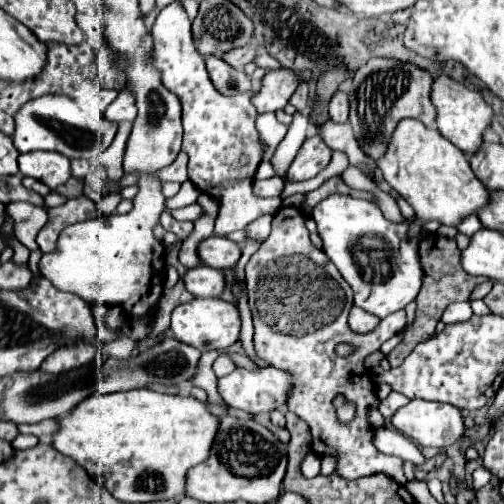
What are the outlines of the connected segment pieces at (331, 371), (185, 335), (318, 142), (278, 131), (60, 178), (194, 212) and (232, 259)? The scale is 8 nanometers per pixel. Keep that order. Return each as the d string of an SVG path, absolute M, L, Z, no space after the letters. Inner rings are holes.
M283 206L277 210L271 222L271 234L261 248L251 256L245 266L249 308L255 326L255 350L261 358L275 368L293 374L293 386L289 388L289 410L303 418L313 434L311 448L319 456L337 454L337 472L343 478L361 478L373 474L389 474L401 486L407 484L403 474L403 460L387 456L373 446L373 428L367 424L367 410L379 406L375 384L365 370L363 360L375 352L385 340L399 334L405 328L405 310L393 312L383 318L369 334L353 334L347 324L347 316L353 304L353 290L343 280L339 270L309 240L309 232L303 226L305 216L293 208ZM273 330L313 330L303 336L279 334ZM349 344L353 352L349 356L337 356L335 346ZM343 394L357 406L351 422L341 422L333 408L333 398Z
M193 298L191 302L175 306L171 314L171 332L179 342L187 342L189 346L209 352L209 350L223 350L229 348L239 340L241 330L241 316L235 304L225 302L221 298Z
M317 136L307 138L307 154L297 154L293 164L289 166L287 178L291 182L301 182L315 178L331 160L331 148Z
M265 112L265 114L259 114L257 116L257 130L261 134L261 138L265 140L267 144L267 150L265 150L265 160L263 162L269 162L277 144L283 140L283 136L287 134L287 126L281 124L277 118L275 118L275 112Z
M29 152L19 154L19 170L23 176L31 176L47 184L51 190L65 184L71 178L69 158L57 152Z
M191 204L191 206L179 208L179 210L169 210L169 212L171 212L171 216L173 216L175 220L191 220L191 222L195 222L195 220L201 216L203 208L201 208L199 204Z
M209 236L199 242L197 254L205 266L223 270L223 268L231 268L239 262L241 248L223 236Z

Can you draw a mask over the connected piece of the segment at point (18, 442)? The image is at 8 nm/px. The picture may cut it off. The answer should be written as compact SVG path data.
M19 434L13 442L11 442L12 447L15 450L27 450L27 448L33 448L37 446L37 436L25 436L25 434Z

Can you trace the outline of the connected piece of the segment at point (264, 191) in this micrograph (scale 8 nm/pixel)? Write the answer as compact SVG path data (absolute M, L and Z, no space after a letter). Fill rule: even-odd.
M273 176L269 180L255 180L253 184L253 190L257 196L263 196L263 198L279 198L281 192L283 192L283 180Z

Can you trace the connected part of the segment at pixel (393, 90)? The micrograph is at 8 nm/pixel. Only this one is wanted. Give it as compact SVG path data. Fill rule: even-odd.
M371 58L355 72L349 92L349 122L367 156L379 160L385 154L391 134L403 118L415 118L429 128L435 128L435 106L429 100L431 84L433 78L425 68L419 68L417 64L395 62L393 58Z

